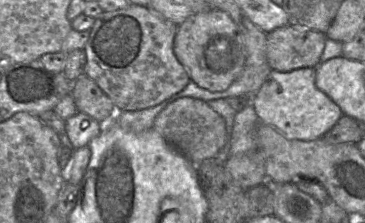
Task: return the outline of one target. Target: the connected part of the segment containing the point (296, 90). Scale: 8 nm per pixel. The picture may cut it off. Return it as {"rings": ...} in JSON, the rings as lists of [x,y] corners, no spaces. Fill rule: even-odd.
{"rings":[[[300,68],[290,72],[271,71],[252,97],[252,105],[260,122],[279,130],[286,138],[312,141],[322,138],[341,118],[340,107],[315,84],[315,68]]]}

